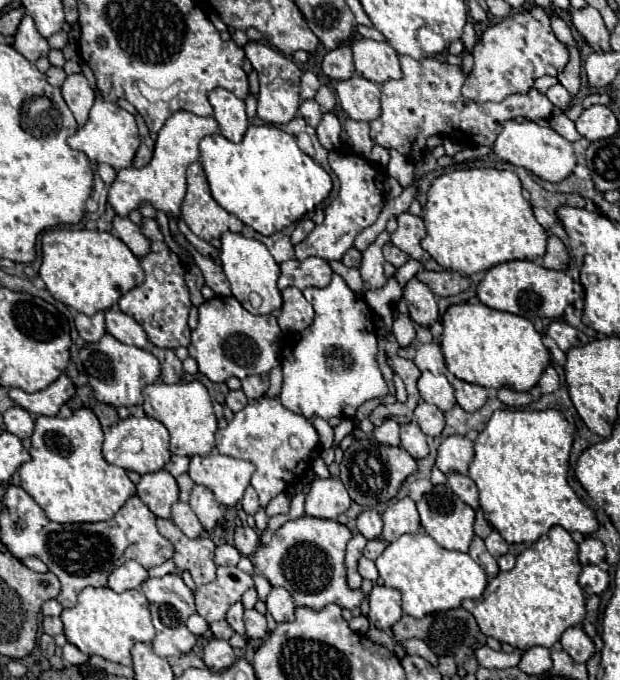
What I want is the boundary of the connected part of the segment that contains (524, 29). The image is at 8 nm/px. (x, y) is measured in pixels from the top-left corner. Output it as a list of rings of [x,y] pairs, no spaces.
[[[532,6],[528,10],[506,16],[502,22],[492,24],[482,32],[482,36],[476,42],[476,48],[474,48],[474,68],[466,76],[466,82],[462,86],[462,94],[466,98],[478,102],[478,104],[488,102],[488,100],[502,102],[506,96],[530,92],[530,88],[534,88],[534,80],[538,80],[542,76],[558,76],[566,68],[568,60],[570,60],[568,46],[554,36],[554,32],[550,28],[548,12],[544,8]]]

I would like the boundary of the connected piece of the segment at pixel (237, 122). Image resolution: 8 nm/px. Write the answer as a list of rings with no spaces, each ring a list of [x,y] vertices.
[[[216,88],[208,94],[208,100],[214,108],[214,120],[220,126],[220,134],[228,138],[230,142],[240,142],[246,128],[248,128],[248,118],[244,112],[244,102],[236,98],[232,92]]]

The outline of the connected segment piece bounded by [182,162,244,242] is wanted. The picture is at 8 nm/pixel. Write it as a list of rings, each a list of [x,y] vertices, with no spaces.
[[[192,162],[186,172],[188,192],[182,202],[182,220],[202,240],[220,238],[222,232],[242,232],[244,224],[230,212],[226,212],[212,198],[206,174],[200,162]]]

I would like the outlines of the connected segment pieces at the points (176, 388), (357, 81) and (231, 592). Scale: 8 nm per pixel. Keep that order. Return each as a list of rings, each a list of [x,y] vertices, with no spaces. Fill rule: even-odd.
[[[202,382],[188,384],[148,384],[142,390],[144,412],[150,418],[162,422],[170,432],[170,452],[178,456],[208,456],[214,452],[216,416],[212,410],[212,400]]]
[[[354,74],[352,78],[338,82],[336,96],[342,110],[352,120],[370,122],[380,116],[380,84],[376,82]]]
[[[220,566],[216,580],[196,588],[196,612],[210,624],[224,620],[226,610],[238,602],[250,586],[254,586],[254,582],[246,572],[230,566]]]

